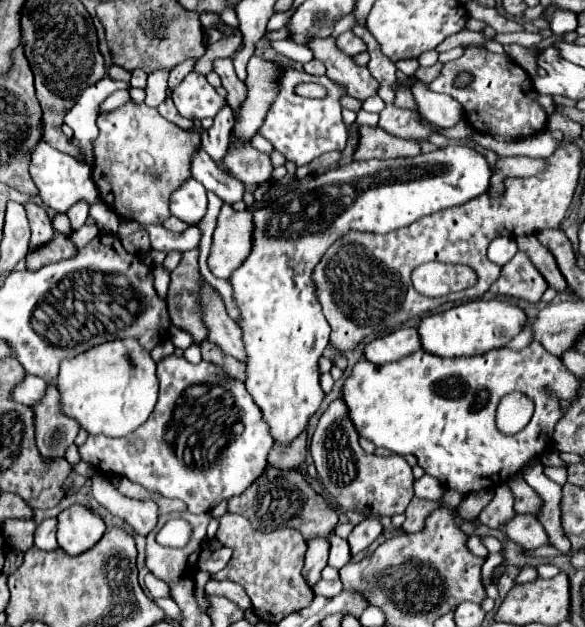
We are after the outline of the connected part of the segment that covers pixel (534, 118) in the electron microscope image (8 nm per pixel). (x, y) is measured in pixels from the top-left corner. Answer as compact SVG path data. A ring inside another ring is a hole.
M467 45L465 53L443 65L441 75L429 85L435 93L447 93L457 99L475 131L489 135L503 135L509 139L523 139L541 133L547 127L547 113L537 103L539 93L533 89L533 79L507 53L497 55L481 45ZM461 73L473 73L473 81L465 89L455 89L453 79Z

